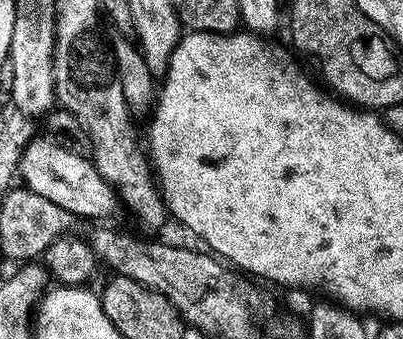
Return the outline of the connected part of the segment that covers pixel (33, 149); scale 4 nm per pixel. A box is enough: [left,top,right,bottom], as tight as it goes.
[18,137,118,219]

